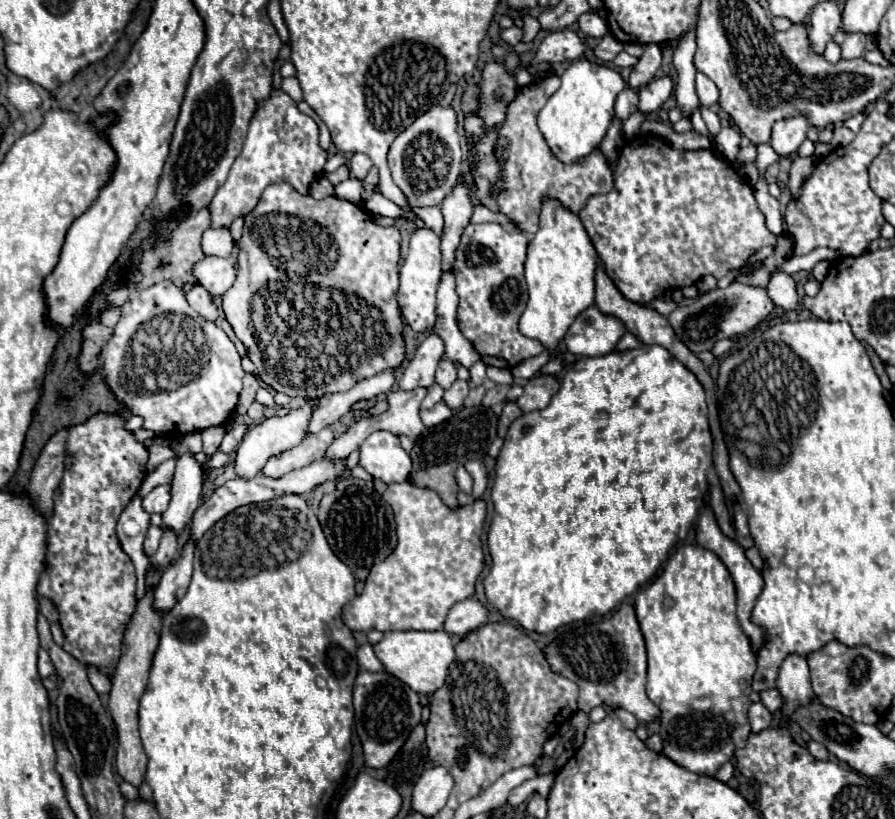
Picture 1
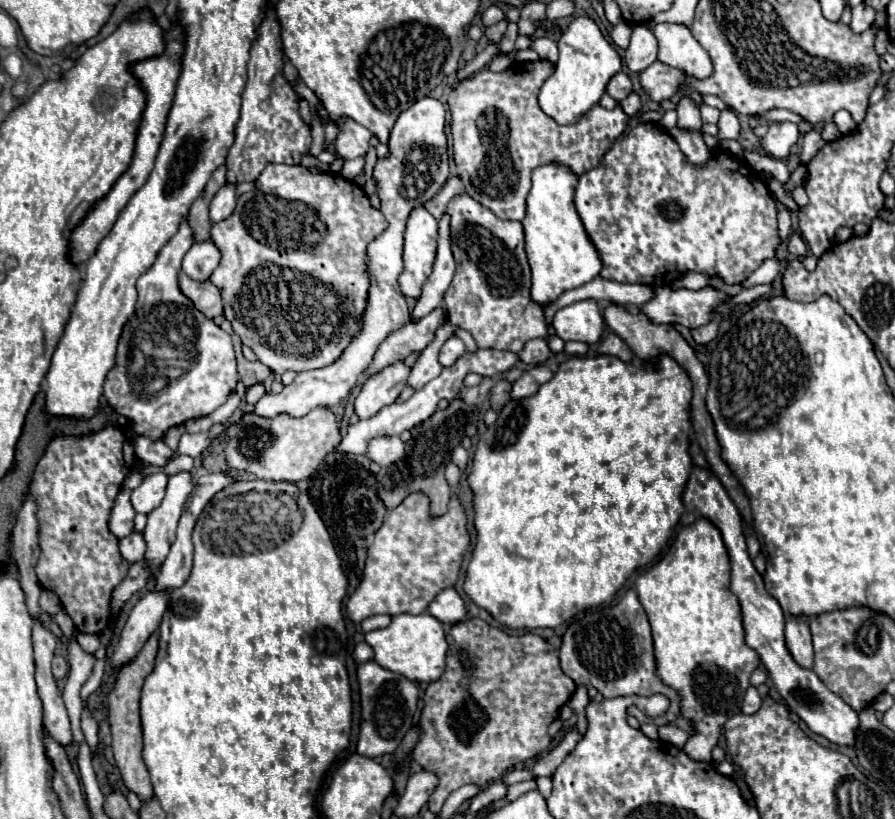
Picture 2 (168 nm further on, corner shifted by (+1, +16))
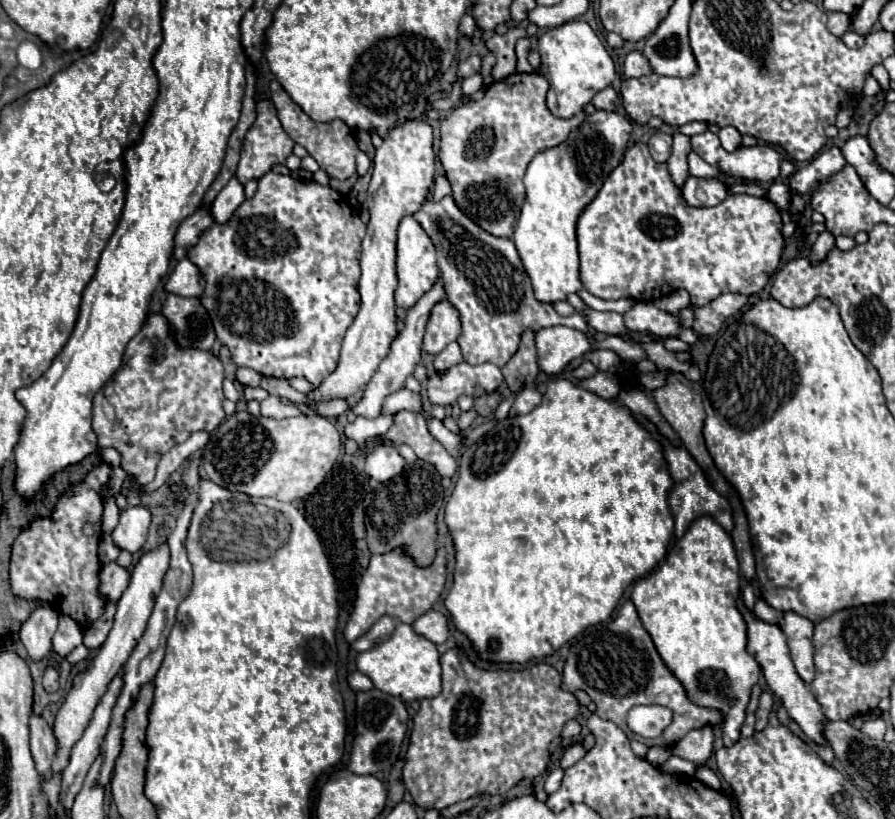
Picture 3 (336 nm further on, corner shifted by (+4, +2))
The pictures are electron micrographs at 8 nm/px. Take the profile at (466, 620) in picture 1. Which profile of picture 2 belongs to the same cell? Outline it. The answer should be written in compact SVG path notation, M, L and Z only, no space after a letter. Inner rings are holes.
M446 588L432 600L428 612L442 624L456 624L466 616L466 604L454 588Z

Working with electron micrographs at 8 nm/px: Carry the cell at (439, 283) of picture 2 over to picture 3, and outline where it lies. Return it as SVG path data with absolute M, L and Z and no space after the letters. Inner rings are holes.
M437 282L437 284L435 284L435 286L433 286L433 288L431 288L431 290L429 290L429 292L427 292L411 310L409 310L409 312L407 312L403 330L399 332L397 340L391 344L389 354L381 360L377 372L373 374L371 382L369 382L367 388L365 388L363 398L353 406L353 412L355 412L357 416L363 416L363 418L377 418L377 416L381 414L383 400L385 400L389 394L393 394L393 392L397 392L397 390L403 388L405 378L407 378L409 374L413 374L413 368L415 368L415 366L419 364L419 360L421 360L421 342L423 342L423 334L425 334L425 324L427 324L429 312L431 312L431 308L433 308L433 304L435 304L437 300L441 300L443 296L445 296L443 284Z

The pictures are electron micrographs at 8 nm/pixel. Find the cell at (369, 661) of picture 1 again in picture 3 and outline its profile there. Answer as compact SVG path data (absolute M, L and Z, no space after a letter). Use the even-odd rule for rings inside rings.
M359 671L352 672L348 677L348 682L350 687L355 691L365 691L371 690L373 688L373 682L367 678L364 674Z

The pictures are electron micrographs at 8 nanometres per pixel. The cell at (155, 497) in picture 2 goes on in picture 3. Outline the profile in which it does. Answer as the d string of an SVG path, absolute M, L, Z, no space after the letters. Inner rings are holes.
M133 506L121 512L119 524L111 532L113 544L119 550L127 550L131 554L139 552L147 540L149 534L149 524L151 524L151 512L143 506Z

